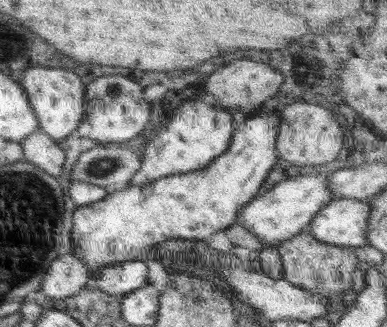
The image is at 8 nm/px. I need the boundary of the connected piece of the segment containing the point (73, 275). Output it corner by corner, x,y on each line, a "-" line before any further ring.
70,251
51,262
38,291
43,290
54,300
74,296
86,286
89,286
89,270
85,262

